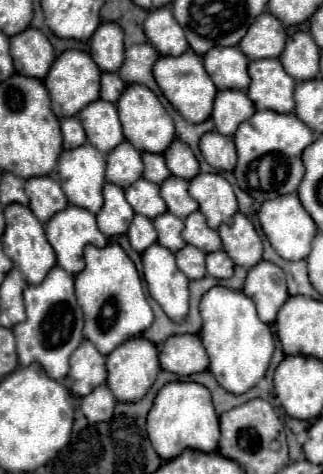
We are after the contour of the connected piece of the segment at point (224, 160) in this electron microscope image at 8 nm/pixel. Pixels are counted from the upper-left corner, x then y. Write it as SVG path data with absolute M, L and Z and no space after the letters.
M210 131L200 139L200 151L216 171L232 171L236 167L236 147L232 137Z

